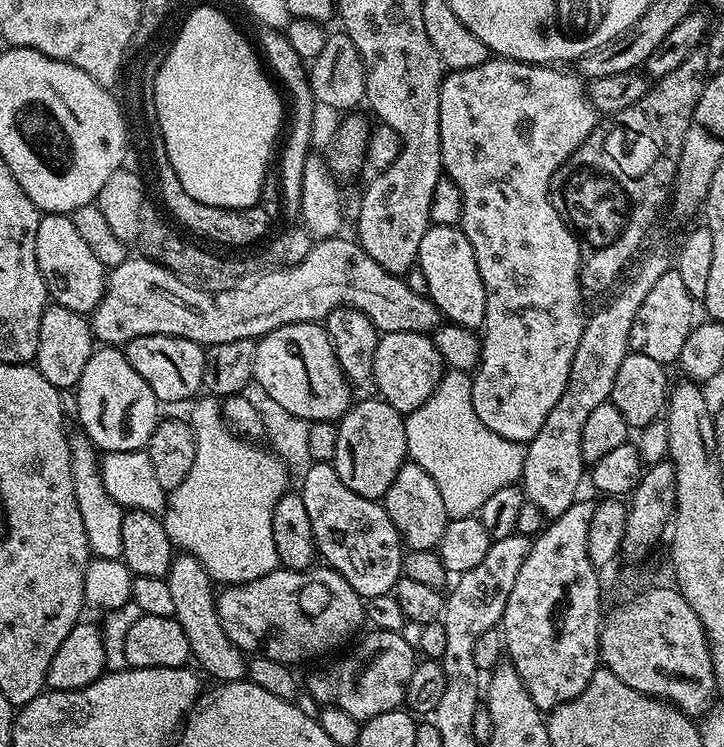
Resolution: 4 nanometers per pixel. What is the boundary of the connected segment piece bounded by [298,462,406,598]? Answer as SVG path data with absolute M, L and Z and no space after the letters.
M312 462L307 466L298 495L306 506L306 514L310 514L319 559L342 574L360 597L388 596L400 581L406 555L400 532L394 522L390 522L390 514L386 514L383 503L354 494L354 490L338 478L332 464Z

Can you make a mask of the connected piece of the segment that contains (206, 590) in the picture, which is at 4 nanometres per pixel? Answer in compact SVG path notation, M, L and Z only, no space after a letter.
M180 554L173 559L169 566L166 579L169 584L171 597L174 598L173 617L182 630L186 630L186 642L190 642L191 659L200 663L199 671L205 677L213 676L216 682L242 680L248 674L248 660L240 648L230 642L226 630L216 613L217 593L212 592L214 581L208 577L208 571L198 562L198 558Z

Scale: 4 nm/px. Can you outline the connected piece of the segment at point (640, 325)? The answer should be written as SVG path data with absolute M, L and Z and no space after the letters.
M669 270L666 274L662 274L662 278L658 278L658 282L654 282L654 286L650 289L650 294L646 294L646 298L642 301L642 306L638 306L638 314L634 318L634 326L630 326L630 338L628 339L629 349L638 354L646 354L646 358L654 358L654 362L663 364L665 366L672 366L677 363L682 354L682 346L686 343L686 338L692 333L694 327L694 319L692 315L695 314L697 305L694 303L690 290L686 290L686 286L682 282L682 278L678 278L678 274L675 270Z

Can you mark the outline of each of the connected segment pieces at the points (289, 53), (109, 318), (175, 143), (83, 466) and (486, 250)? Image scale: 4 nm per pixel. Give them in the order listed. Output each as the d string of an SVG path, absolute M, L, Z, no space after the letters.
M270 28L261 33L260 44L258 43L259 51L262 53L271 75L281 85L284 83L288 87L288 92L292 95L293 102L296 103L296 121L292 124L288 145L285 146L284 153L280 156L280 174L278 173L283 215L296 218L300 215L300 203L302 202L302 170L306 166L306 158L310 155L311 148L308 147L312 144L312 107L314 107L312 87L308 81L308 68L305 61L300 59L297 51L290 46L285 33L278 28Z
M333 238L317 240L310 254L302 258L300 264L277 267L277 272L268 272L253 282L244 282L225 292L206 292L195 284L187 284L178 279L170 270L158 262L147 258L129 258L117 268L107 273L104 296L100 304L90 313L93 337L104 346L123 346L139 336L166 334L198 342L201 346L211 346L235 340L256 340L268 332L278 330L287 324L311 324L327 321L335 308L357 308L366 318L374 322L376 331L386 332L423 332L431 334L440 327L442 317L433 300L410 290L404 276L382 270L370 254L366 254L355 239Z
M205 12L198 14L186 26L182 26L176 36L176 40L172 44L170 54L166 54L166 58L162 62L161 68L157 71L156 79L153 82L153 98L156 103L160 133L164 139L170 166L174 170L174 174L178 174L178 182L182 182L182 190L186 190L186 194L190 194L190 198L194 198L206 206L251 208L259 205L260 191L262 190L265 177L270 172L268 170L268 159L271 158L272 147L276 144L276 123L284 116L284 108L280 105L280 96L276 93L277 85L270 79L257 49L253 45L253 49L248 45L246 36L244 34L235 36L230 30L226 30L226 22L219 20L215 14L206 14Z
M83 434L69 435L70 462L74 474L74 498L78 498L78 511L82 514L82 526L86 526L88 551L93 557L102 559L121 559L122 552L122 518L125 509L120 507L110 494L106 494L106 486L102 486L100 473L100 456L98 449Z
M490 58L482 66L474 66L470 70L449 71L440 84L440 153L442 154L442 172L447 179L458 186L462 194L462 218L459 227L470 238L470 246L474 246L474 258L478 262L478 274L486 286L486 314L482 329L480 346L480 363L472 376L472 397L474 398L474 414L482 418L482 426L490 426L494 434L522 445L542 430L542 422L562 398L562 390L566 390L566 382L570 378L570 366L574 362L574 350L578 350L578 342L584 333L586 312L580 309L580 249L581 241L576 239L567 219L560 215L560 209L552 203L550 189L552 177L568 157L574 155L578 146L598 126L598 113L588 98L586 84L575 71L560 72L559 67L542 64L522 64L518 60Z

